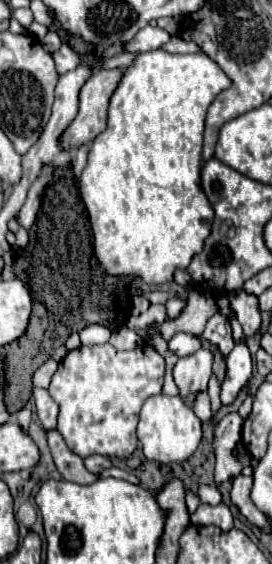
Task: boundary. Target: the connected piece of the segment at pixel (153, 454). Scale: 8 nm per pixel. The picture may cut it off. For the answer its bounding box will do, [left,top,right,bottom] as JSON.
[138,394,202,464]

